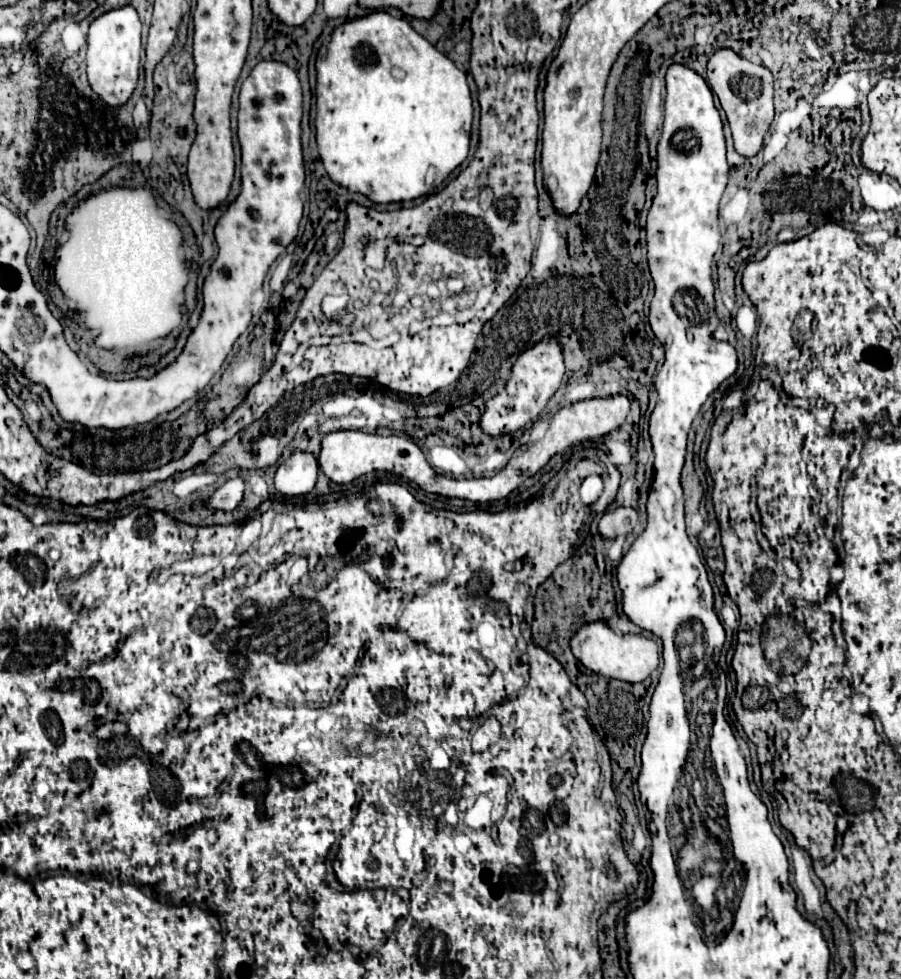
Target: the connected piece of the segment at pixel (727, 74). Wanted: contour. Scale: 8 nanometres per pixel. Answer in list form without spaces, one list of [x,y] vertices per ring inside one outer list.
[[[720,49],[708,61],[708,85],[718,95],[720,105],[726,113],[736,151],[744,157],[754,157],[762,149],[764,135],[774,119],[772,73],[762,65],[754,65],[742,59],[730,49]]]

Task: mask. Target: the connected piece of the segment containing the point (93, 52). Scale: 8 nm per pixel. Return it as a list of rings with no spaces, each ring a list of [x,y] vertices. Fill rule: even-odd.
[[[132,7],[112,9],[90,25],[88,55],[86,55],[88,83],[92,91],[98,95],[98,99],[112,109],[126,105],[126,101],[130,99],[130,95],[138,85],[138,69],[140,69],[140,53],[142,53],[140,29],[142,25],[138,13]]]

